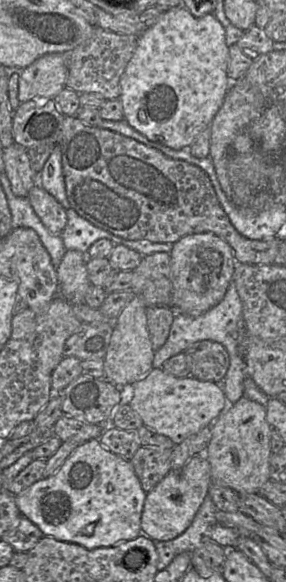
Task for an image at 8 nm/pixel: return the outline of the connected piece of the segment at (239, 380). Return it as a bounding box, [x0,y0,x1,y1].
[153,280,247,401]

